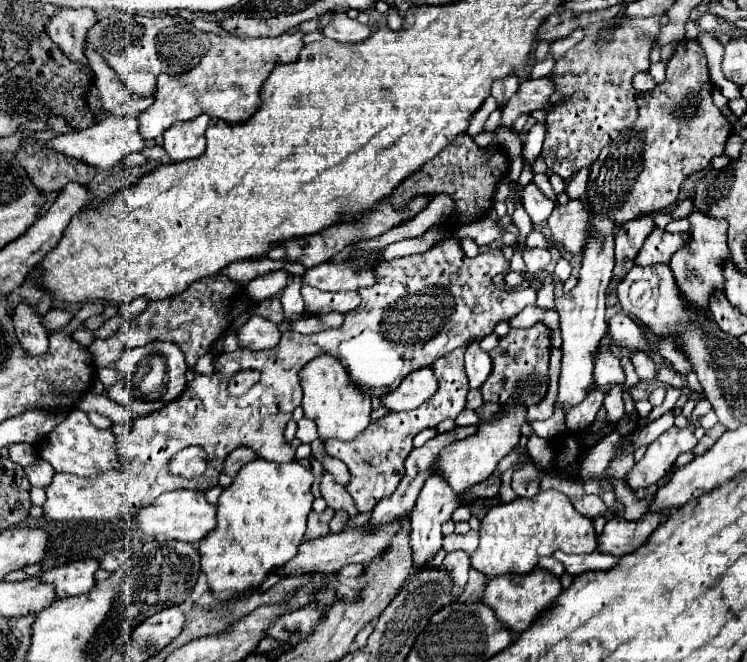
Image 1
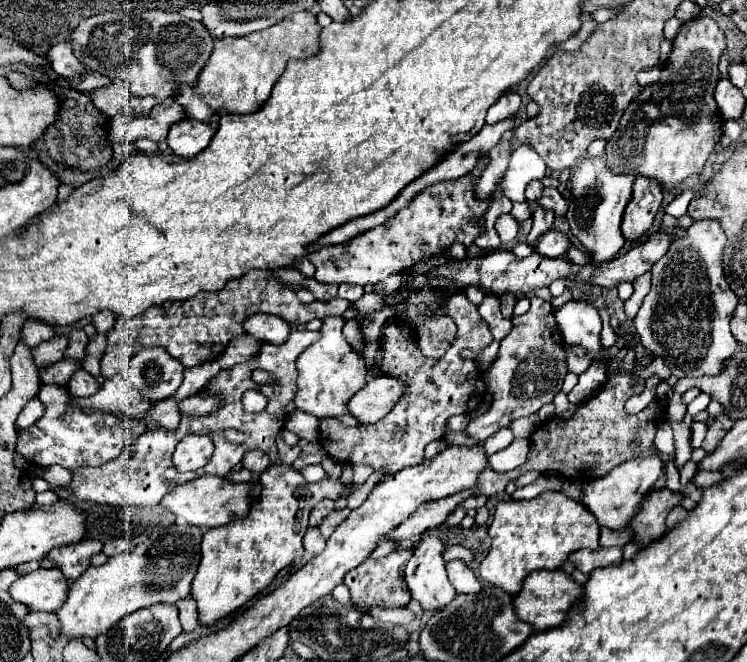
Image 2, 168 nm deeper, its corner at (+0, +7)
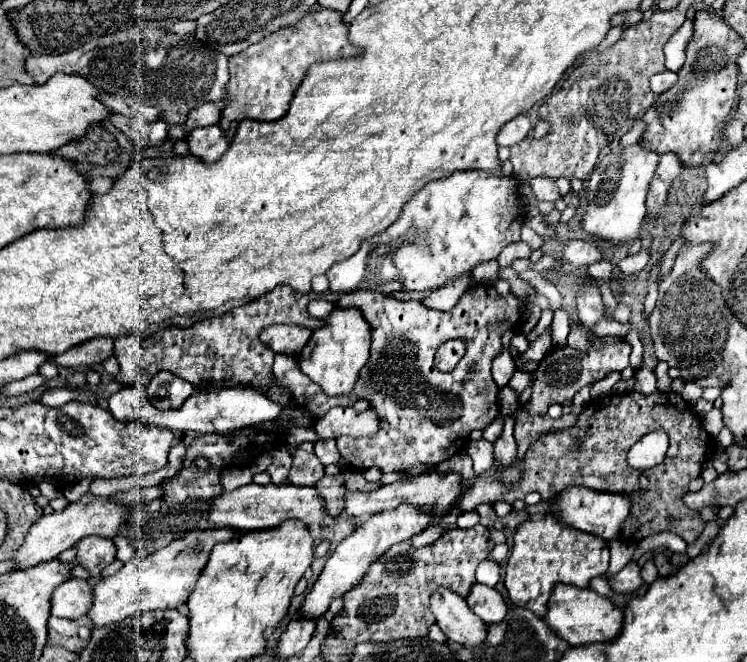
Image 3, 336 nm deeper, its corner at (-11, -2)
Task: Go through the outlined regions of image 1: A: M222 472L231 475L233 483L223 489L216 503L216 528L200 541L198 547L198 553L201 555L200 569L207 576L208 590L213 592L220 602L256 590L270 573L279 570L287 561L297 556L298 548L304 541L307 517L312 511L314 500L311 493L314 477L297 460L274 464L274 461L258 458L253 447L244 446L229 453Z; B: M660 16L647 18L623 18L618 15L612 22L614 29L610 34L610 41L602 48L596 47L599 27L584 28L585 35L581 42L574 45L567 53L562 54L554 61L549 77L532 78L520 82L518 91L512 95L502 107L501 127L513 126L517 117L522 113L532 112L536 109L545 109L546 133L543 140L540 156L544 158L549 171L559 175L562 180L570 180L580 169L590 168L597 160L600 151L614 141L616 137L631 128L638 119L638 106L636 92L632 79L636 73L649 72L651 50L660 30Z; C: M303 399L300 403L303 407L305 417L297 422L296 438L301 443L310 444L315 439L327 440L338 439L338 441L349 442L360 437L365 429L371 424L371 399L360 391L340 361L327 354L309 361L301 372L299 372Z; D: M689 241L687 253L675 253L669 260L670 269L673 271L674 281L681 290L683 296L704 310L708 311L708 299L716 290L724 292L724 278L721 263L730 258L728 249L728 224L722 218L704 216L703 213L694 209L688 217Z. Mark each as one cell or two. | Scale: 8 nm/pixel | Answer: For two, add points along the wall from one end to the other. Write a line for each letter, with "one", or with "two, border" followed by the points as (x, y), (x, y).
A: two, border (257, 458), (249, 460), (232, 476)
B: two, border (549, 77), (553, 84), (553, 91), (544, 107)
C: two, border (305, 417), (310, 418), (315, 423), (318, 438)
D: one

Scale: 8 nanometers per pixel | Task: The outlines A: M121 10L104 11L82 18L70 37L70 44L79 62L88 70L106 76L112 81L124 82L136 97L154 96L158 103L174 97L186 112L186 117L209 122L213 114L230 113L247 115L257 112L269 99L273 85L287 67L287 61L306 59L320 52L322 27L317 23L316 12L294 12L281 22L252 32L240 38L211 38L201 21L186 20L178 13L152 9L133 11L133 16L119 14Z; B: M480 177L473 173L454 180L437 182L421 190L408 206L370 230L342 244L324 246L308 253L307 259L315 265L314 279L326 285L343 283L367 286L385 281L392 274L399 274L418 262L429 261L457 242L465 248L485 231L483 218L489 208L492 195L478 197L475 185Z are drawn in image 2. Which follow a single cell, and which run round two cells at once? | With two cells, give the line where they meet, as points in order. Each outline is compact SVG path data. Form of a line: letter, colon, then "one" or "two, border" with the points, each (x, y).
A: two, border (214, 39), (210, 56), (199, 73), (197, 83), (194, 86), (183, 85), (174, 96)
B: one

